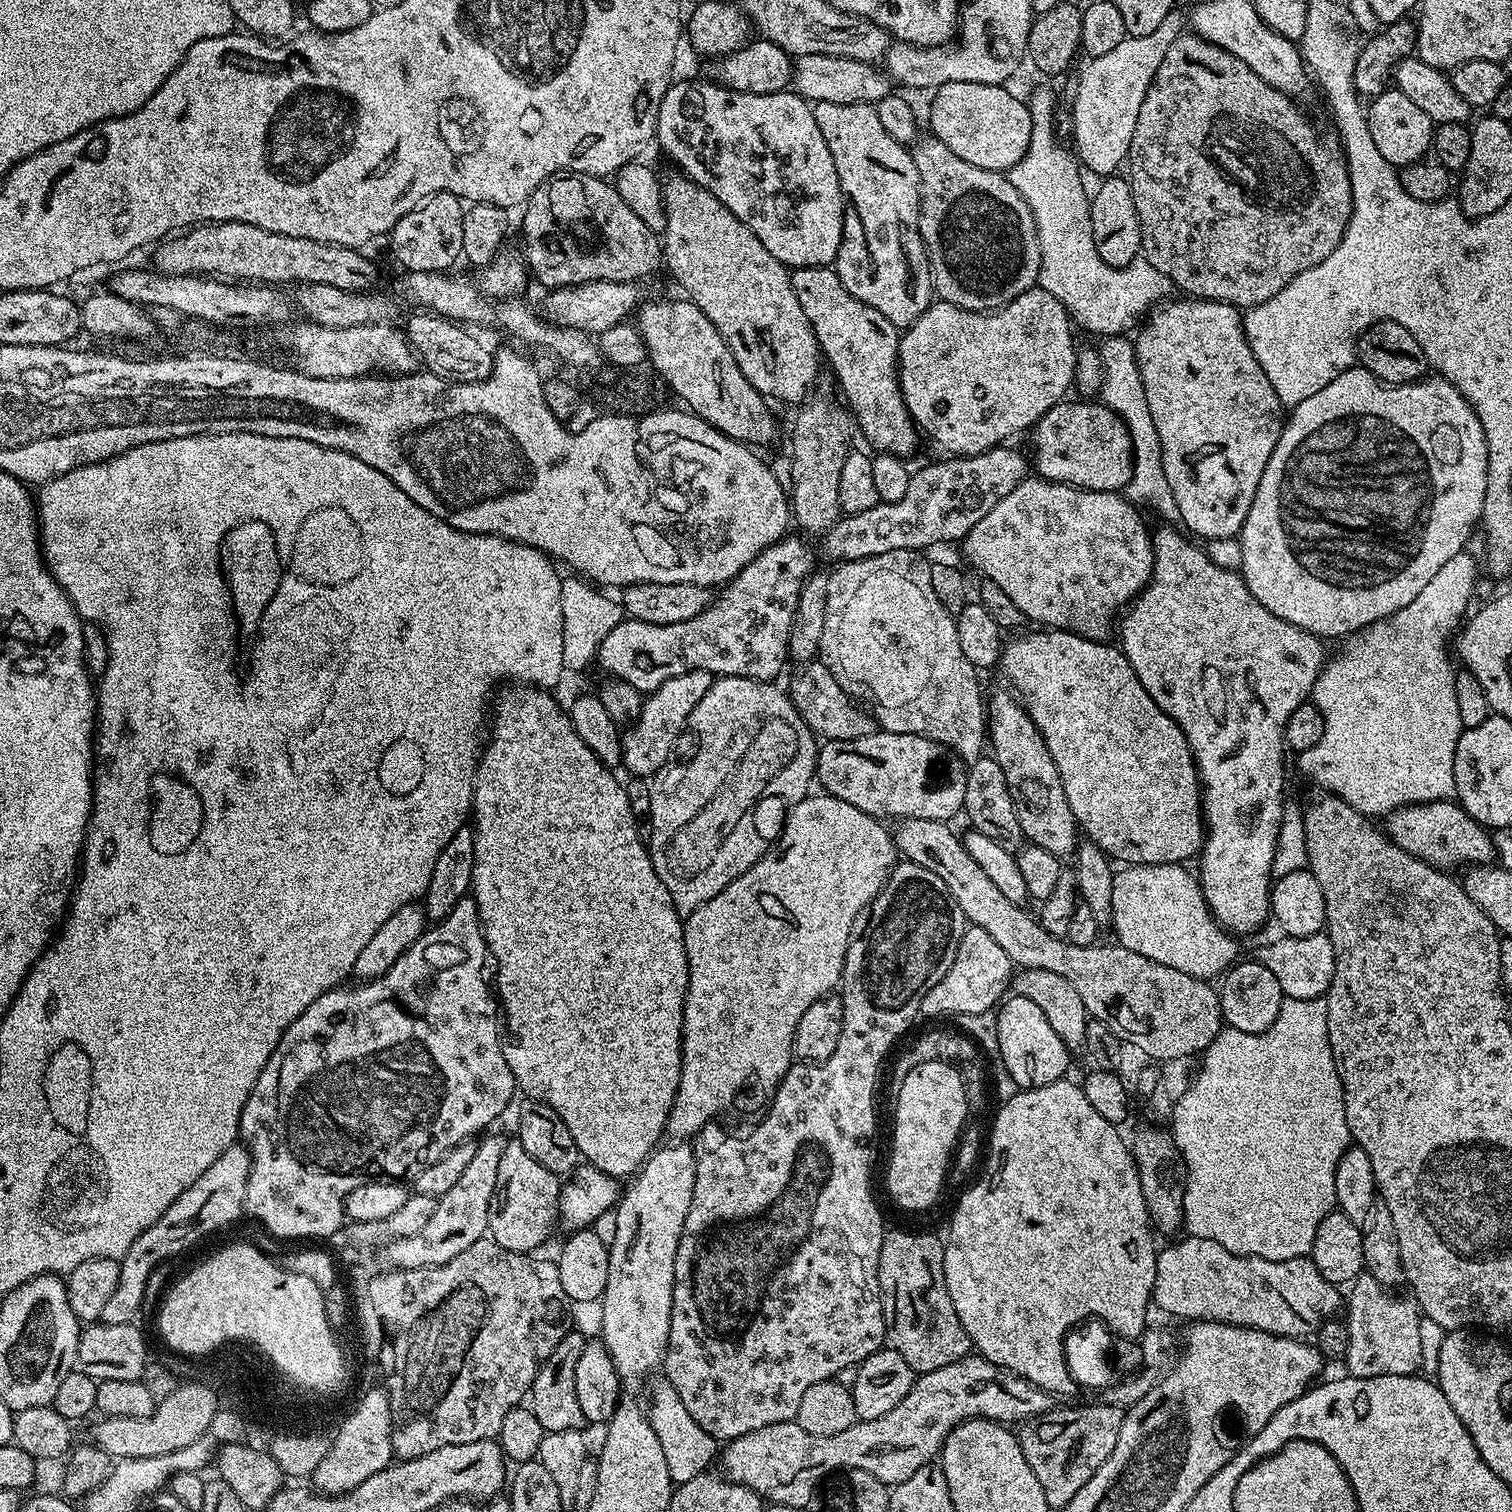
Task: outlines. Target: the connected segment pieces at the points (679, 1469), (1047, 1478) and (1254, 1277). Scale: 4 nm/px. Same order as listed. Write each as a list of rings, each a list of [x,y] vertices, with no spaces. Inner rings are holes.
[[[656,1378],[652,1384],[652,1405],[647,1405],[646,1415],[654,1434],[658,1434],[658,1443],[662,1445],[662,1454],[666,1454],[666,1466],[670,1470],[673,1485],[690,1482],[690,1478],[698,1478],[709,1471],[708,1463],[713,1463],[718,1452],[718,1442],[694,1418],[690,1418],[690,1410],[682,1406],[678,1398],[678,1390],[663,1378]]]
[[[1080,1404],[1077,1408],[1053,1407],[1050,1412],[1031,1417],[1019,1425],[1018,1439],[1022,1452],[1042,1485],[1049,1509],[1062,1510],[1094,1478],[1098,1466],[1110,1458],[1118,1430],[1122,1430],[1125,1409],[1118,1404]]]
[[[1185,1235],[1184,1240],[1177,1242],[1173,1248],[1161,1247],[1156,1254],[1156,1273],[1154,1274],[1154,1290],[1152,1298],[1155,1307],[1160,1307],[1162,1311],[1169,1312],[1172,1316],[1185,1316],[1185,1321],[1193,1320],[1216,1320],[1220,1324],[1234,1324],[1241,1328],[1257,1328],[1263,1332],[1269,1332],[1275,1336],[1290,1336],[1293,1338],[1304,1338],[1315,1333],[1316,1329],[1326,1320],[1333,1319],[1337,1315],[1336,1312],[1342,1308],[1342,1292],[1339,1287],[1330,1282],[1326,1282],[1326,1278],[1322,1278],[1322,1274],[1318,1270],[1318,1266],[1314,1266],[1314,1262],[1308,1256],[1299,1256],[1298,1258],[1290,1258],[1289,1260],[1267,1260],[1266,1258],[1258,1258],[1257,1256],[1235,1256],[1230,1250],[1226,1250],[1226,1246],[1218,1246],[1218,1242],[1214,1242],[1210,1238],[1198,1238],[1197,1236]]]

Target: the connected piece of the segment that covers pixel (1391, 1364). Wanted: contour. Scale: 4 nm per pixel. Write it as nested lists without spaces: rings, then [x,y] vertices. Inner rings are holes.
[[[1361,1274],[1356,1277],[1354,1283],[1351,1285],[1350,1291],[1346,1296],[1346,1312],[1348,1308],[1348,1316],[1346,1315],[1346,1323],[1348,1325],[1348,1354],[1346,1357],[1346,1365],[1348,1364],[1347,1371],[1354,1376],[1361,1376],[1362,1378],[1374,1378],[1375,1376],[1385,1376],[1386,1374],[1398,1374],[1399,1376],[1415,1376],[1421,1371],[1422,1368],[1422,1330],[1420,1329],[1420,1322],[1422,1319],[1422,1313],[1415,1301],[1415,1299],[1409,1298],[1407,1295],[1396,1296],[1395,1291],[1386,1289],[1375,1280],[1372,1276],[1367,1274]]]

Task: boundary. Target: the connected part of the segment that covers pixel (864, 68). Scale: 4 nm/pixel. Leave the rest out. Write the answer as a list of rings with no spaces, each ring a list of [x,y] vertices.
[[[806,54],[795,57],[792,65],[791,87],[796,95],[803,96],[809,102],[834,102],[835,104],[871,104],[876,105],[886,98],[894,88],[887,73],[877,70],[870,64],[863,64],[841,56],[826,54]]]

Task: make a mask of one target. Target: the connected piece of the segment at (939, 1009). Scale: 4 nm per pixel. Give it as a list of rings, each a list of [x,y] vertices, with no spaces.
[[[975,926],[965,927],[950,970],[946,970],[942,982],[938,982],[938,986],[934,986],[934,990],[922,998],[920,1016],[952,1018],[960,1014],[982,1014],[983,1011],[993,1010],[1005,999],[1013,980],[1014,965],[1006,950],[1002,950],[1002,946],[998,946],[998,942],[994,942],[986,930]]]

